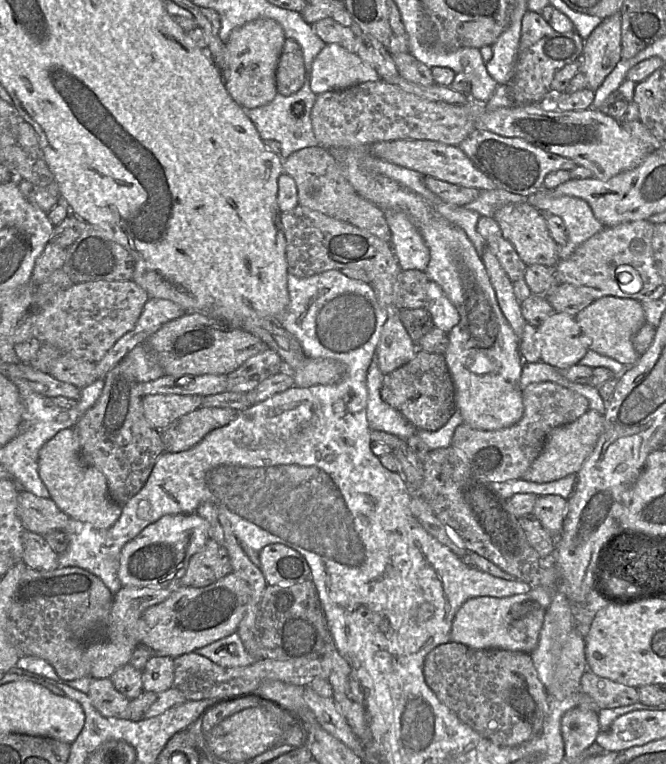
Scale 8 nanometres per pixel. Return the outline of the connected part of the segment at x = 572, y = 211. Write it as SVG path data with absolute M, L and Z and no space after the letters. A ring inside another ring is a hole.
M540 192L527 197L529 204L542 213L559 216L566 227L567 242L559 246L559 260L570 257L583 243L605 226L596 219L589 204L573 196L545 196Z

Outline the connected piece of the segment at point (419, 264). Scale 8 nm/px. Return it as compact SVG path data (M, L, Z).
M400 210L385 211L385 218L392 235L391 245L402 271L426 271L430 251L413 221Z

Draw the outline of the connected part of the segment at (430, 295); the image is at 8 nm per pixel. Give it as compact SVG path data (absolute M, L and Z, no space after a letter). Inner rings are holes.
M428 281L426 294L426 308L431 314L434 326L448 334L459 322L458 311L436 282Z

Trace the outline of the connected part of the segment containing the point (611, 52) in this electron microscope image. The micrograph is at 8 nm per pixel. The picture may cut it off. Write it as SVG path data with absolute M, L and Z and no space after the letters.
M621 11L603 19L584 40L582 72L587 87L596 91L621 57Z

